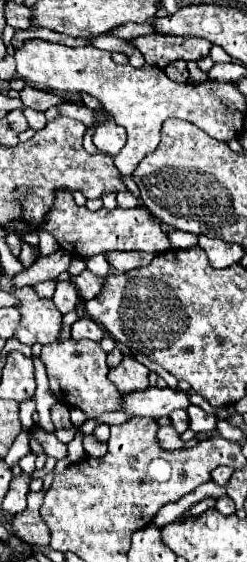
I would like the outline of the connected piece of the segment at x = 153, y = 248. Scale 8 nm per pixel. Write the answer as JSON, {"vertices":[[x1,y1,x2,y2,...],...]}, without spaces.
{"vertices":[[61,191,55,195,55,203,49,209,49,215,45,215,45,223,39,229,51,233,61,249,71,253,73,257,91,257,109,251,145,251,151,255,159,255,171,249,171,241,161,223,153,219,153,215,145,207,117,207,113,211,107,211,103,207,99,211,89,211,87,207,79,207,69,191]]}

